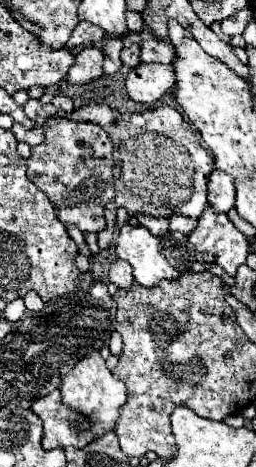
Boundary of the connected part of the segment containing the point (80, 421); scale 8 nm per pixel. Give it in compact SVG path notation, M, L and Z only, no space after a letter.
M54 390L52 394L38 398L32 404L32 412L38 414L44 422L44 434L42 434L44 450L66 448L66 446L82 448L94 442L94 434L90 430L90 418L62 404L60 390Z

